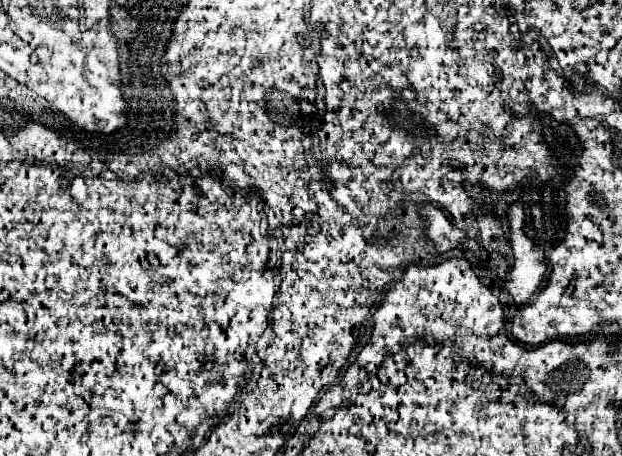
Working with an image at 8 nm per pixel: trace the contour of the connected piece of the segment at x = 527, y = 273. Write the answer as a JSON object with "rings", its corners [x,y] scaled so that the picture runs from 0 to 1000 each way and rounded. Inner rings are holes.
{"rings":[[[838,441],[822,463],[834,463],[828,476],[822,476],[828,480],[822,489],[822,537],[834,537],[834,542],[825,542],[828,572],[825,572],[825,590],[815,603],[812,634],[825,647],[831,669],[841,669],[867,634],[867,621],[873,616],[873,603],[879,594],[876,546],[860,524],[850,524],[838,502],[841,498]]]}

